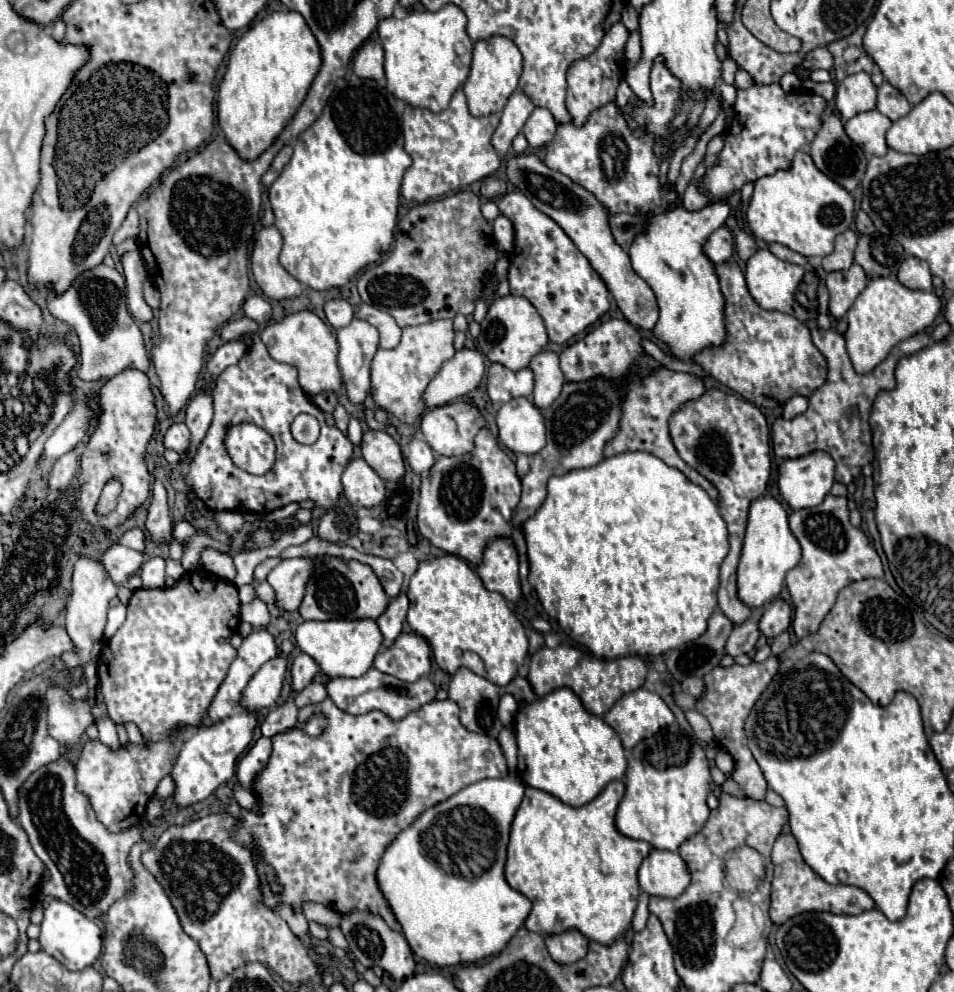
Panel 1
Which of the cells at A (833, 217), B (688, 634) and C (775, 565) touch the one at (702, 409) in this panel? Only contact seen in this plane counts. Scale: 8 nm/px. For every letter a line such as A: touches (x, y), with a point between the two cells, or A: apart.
A: apart
B: touches (725, 556)
C: touches (740, 555)

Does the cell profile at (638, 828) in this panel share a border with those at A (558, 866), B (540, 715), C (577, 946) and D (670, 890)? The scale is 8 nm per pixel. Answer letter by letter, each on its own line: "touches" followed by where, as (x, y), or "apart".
A: touches (616, 825)
B: touches (626, 767)
C: apart
D: touches (665, 849)

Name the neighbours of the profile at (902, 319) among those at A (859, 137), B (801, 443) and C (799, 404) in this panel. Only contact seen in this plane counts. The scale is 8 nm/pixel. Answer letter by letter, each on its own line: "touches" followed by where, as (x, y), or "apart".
A: apart
B: touches (881, 360)
C: apart

